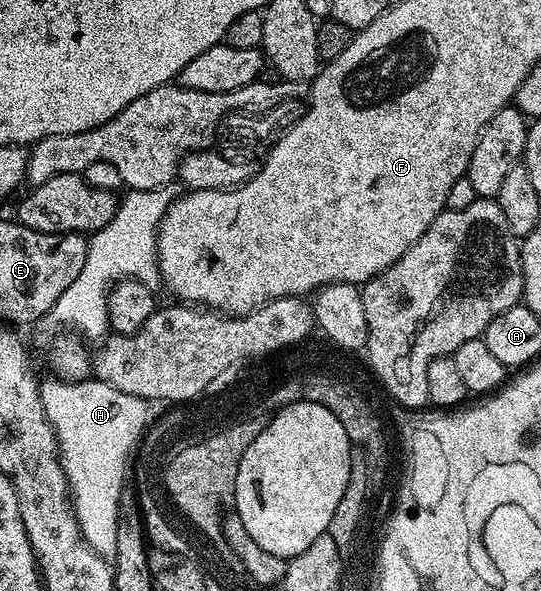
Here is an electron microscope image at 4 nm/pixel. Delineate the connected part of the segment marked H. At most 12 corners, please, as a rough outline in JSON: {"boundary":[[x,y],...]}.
{"boundary":[[40,382],[81,536],[115,551],[147,402]]}

